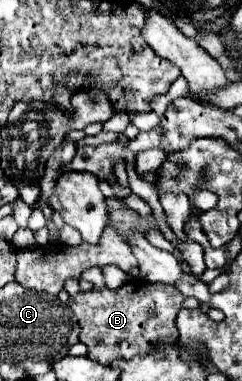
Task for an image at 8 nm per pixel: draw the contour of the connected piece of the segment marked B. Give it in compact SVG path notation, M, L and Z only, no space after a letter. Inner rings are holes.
M142 278L130 280L118 290L90 290L70 296L70 308L80 322L80 342L88 346L88 356L100 364L116 358L130 360L138 352L150 352L162 344L178 342L176 316L182 310L184 296L170 284L150 284ZM142 282L142 284L136 284Z

